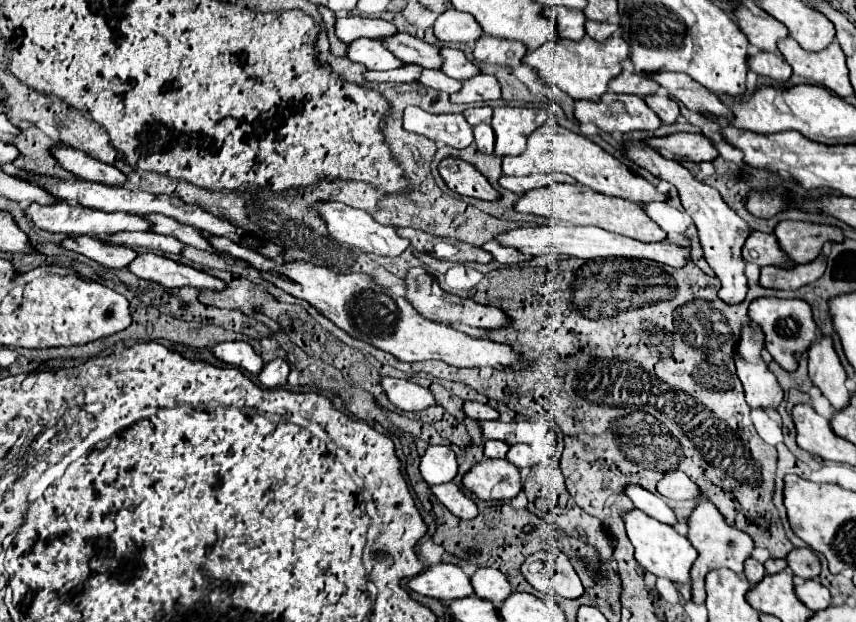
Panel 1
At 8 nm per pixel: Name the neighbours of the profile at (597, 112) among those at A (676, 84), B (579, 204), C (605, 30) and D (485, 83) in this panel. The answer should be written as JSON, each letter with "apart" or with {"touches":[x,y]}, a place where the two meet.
{"A":"apart","B":"apart","C":{"touches":[592,101]},"D":"apart"}

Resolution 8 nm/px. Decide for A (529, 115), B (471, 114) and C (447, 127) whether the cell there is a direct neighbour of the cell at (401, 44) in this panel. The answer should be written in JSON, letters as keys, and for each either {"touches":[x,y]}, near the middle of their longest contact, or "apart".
{"A":"apart","B":"apart","C":"apart"}

